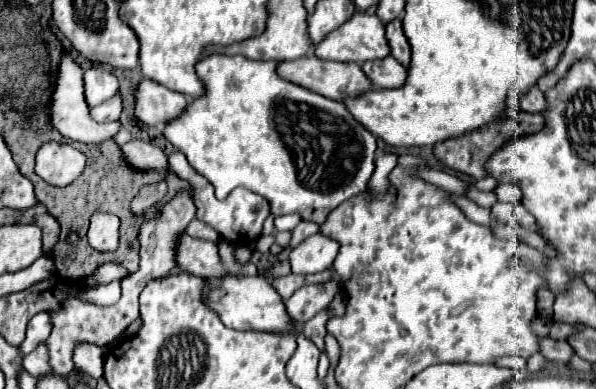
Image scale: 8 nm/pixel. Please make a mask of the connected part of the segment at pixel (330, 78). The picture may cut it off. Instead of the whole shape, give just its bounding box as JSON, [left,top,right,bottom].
[277,56,371,100]

